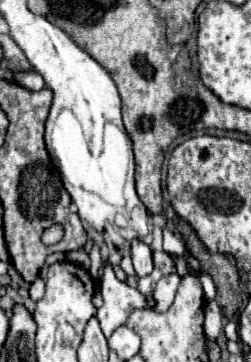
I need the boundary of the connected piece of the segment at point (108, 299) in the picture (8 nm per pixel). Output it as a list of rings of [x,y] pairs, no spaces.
[[[105,265],[103,273],[101,273],[99,291],[103,295],[103,305],[97,311],[97,319],[101,323],[105,337],[109,337],[117,327],[125,325],[125,321],[133,309],[147,307],[145,297],[137,289],[119,281],[115,277],[115,271],[111,265]]]

